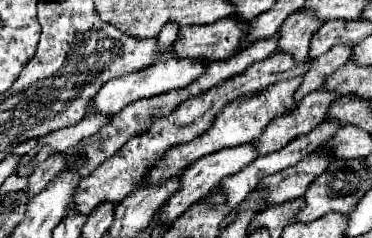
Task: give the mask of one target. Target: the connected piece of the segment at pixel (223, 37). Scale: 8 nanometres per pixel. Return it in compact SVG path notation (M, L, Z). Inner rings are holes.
M233 18L217 20L213 26L183 26L177 30L173 58L189 58L197 62L217 62L237 52L237 42L247 26L237 26Z

